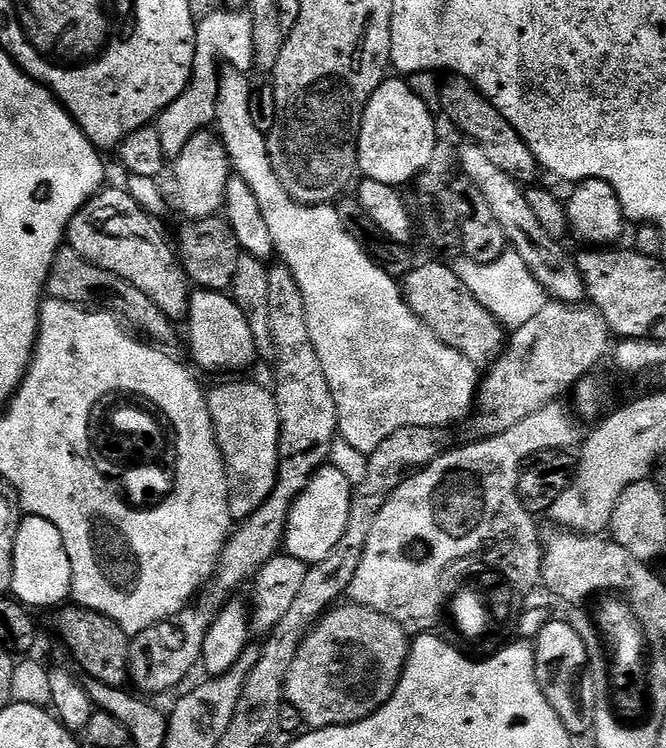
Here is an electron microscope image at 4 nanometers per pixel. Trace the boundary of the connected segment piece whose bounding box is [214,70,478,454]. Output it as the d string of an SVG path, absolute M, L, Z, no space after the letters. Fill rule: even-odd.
M232 70L232 72L227 72L225 71L220 77L214 124L218 129L220 141L223 142L224 149L228 155L231 171L242 182L246 182L246 186L250 186L250 194L254 194L255 200L258 201L258 210L262 210L262 219L266 221L266 230L270 230L270 238L272 239L275 255L290 270L290 274L294 274L294 282L298 282L298 290L302 290L302 302L306 302L306 326L310 326L310 342L314 342L314 350L318 350L318 362L322 362L322 374L326 374L326 382L330 386L332 397L334 398L339 439L350 442L350 446L354 446L354 450L362 450L366 454L370 454L374 450L378 450L378 446L382 446L382 442L386 442L386 438L390 438L390 434L394 434L394 430L402 430L403 428L438 428L444 430L447 429L447 424L456 424L459 420L466 419L467 416L469 419L474 412L476 393L478 391L478 369L476 365L472 364L470 358L466 358L458 350L446 346L446 342L439 340L413 314L408 303L404 301L401 285L397 283L393 276L382 271L372 261L372 257L364 251L363 246L345 230L342 222L338 222L338 214L331 203L300 204L292 198L291 194L286 190L286 186L282 186L274 166L270 162L267 135L260 132L258 126L254 126L254 118L250 114L250 98L252 97L253 85L251 83L248 84L246 78L248 76L243 71Z

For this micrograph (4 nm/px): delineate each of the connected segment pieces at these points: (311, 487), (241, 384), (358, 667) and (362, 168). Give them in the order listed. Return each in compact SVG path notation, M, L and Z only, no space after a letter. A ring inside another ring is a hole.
M331 464L320 468L312 476L306 490L292 504L285 532L285 551L307 566L317 564L326 558L330 551L338 546L338 541L342 538L343 531L346 530L353 487Z
M232 378L229 384L220 384L217 388L208 388L208 409L214 426L216 441L224 459L224 468L228 472L228 509L233 521L246 519L254 510L258 510L270 498L276 485L276 475L280 469L280 419L276 397L260 384L252 380Z
M341 603L325 612L316 621L315 628L301 642L298 654L288 667L288 676L284 680L287 703L294 705L305 725L312 730L356 724L377 712L394 694L408 664L409 651L409 633L404 631L401 624L394 622L394 618L378 614L360 604Z
M385 78L380 83L378 90L374 90L370 102L364 108L360 138L356 142L356 162L359 171L367 179L405 186L404 184L411 185L420 173L427 172L433 167L432 159L436 156L436 120L432 117L433 109L414 94L407 79L392 79Z

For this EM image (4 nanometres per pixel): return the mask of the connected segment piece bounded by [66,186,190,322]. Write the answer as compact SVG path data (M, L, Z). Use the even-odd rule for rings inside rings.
M108 186L90 197L78 210L78 214L74 214L74 218L68 223L66 244L83 260L98 266L103 272L109 272L130 282L130 286L138 286L138 290L142 290L142 294L146 294L146 298L150 298L150 302L154 302L154 306L158 306L158 310L162 310L162 314L166 314L169 320L183 321L188 315L190 281L180 267L173 245L171 248L164 241L163 234L158 229L152 228L152 222L154 222L153 217L145 213L123 187Z

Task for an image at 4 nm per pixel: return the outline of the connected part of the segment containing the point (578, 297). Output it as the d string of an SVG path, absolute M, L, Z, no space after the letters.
M464 142L460 148L460 168L463 179L474 182L478 190L482 190L482 195L486 197L486 203L490 206L494 218L498 221L498 226L506 234L511 251L526 262L530 274L538 278L538 282L544 287L545 293L557 304L583 305L586 300L582 274L578 270L575 259L563 247L561 241L550 238L546 230L538 222L538 218L532 213L530 202L526 202L526 191L522 185L506 170L502 170L482 150L482 146L471 142Z

